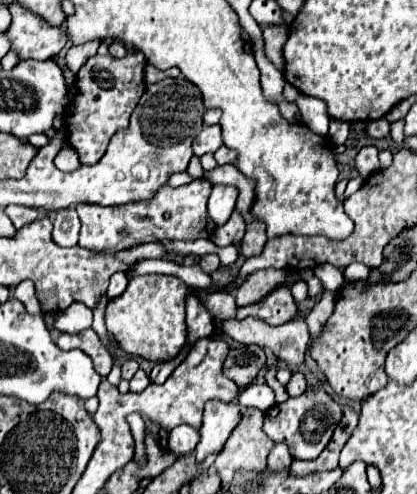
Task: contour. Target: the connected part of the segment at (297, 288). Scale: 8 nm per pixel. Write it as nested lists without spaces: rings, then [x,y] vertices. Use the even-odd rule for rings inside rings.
[[[299,280],[291,286],[291,294],[293,294],[293,300],[297,302],[297,304],[301,304],[301,302],[305,302],[307,300],[307,283],[304,280]]]

